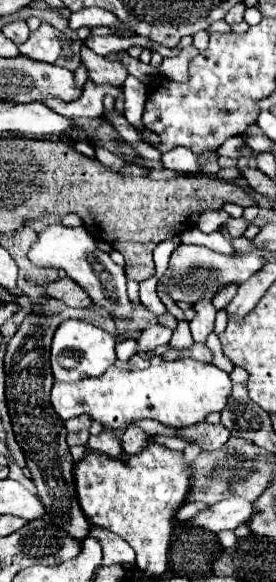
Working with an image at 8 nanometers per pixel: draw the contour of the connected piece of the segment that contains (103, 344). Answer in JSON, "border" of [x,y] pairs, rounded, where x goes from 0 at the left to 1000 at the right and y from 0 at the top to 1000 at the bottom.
{"border":[[[236,552],[207,562],[192,593],[185,593],[185,631],[192,651],[207,658],[264,658],[308,648],[373,644],[388,631],[417,624],[417,589],[424,582],[402,579],[388,569],[344,562],[315,552]]]}

